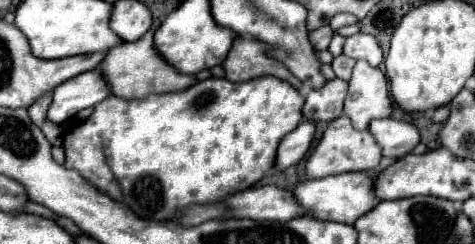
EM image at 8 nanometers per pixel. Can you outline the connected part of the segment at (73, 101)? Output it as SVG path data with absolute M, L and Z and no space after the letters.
M98 70L78 74L54 88L54 98L46 118L54 124L62 124L74 118L80 110L96 106L106 96L110 96L110 90Z

